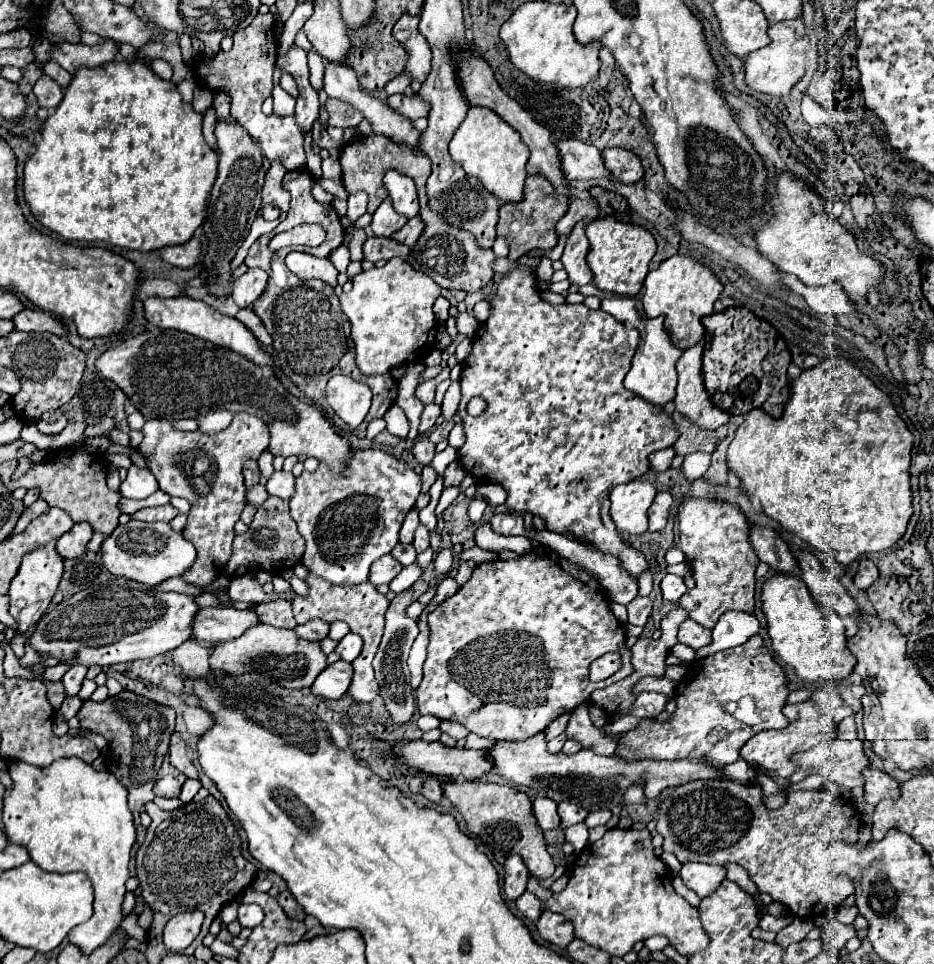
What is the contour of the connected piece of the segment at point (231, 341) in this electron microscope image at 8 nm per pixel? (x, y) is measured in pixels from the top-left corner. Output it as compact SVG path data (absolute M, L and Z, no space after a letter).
M174 296L174 298L146 298L144 302L144 316L148 320L150 326L158 326L158 328L174 328L180 332L188 332L192 336L198 336L202 340L208 342L216 342L220 346L226 346L238 354L242 354L244 358L252 360L254 364L260 366L272 366L272 358L262 350L262 346L256 342L256 338L248 332L248 328L244 328L244 324L236 318L224 316L222 312L218 312L216 308L204 304L202 300L192 300L188 296Z

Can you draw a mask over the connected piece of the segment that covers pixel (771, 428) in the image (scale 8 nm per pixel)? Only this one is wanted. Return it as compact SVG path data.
M826 358L818 362L814 368L802 370L798 378L792 380L792 390L790 390L790 400L786 402L782 418L772 418L764 410L754 408L752 412L746 414L744 422L738 426L734 440L730 442L728 448L728 468L742 478L742 484L748 492L758 496L762 510L778 520L786 530L794 532L802 540L806 540L812 548L820 550L822 554L838 560L840 564L852 564L860 554L868 552L880 552L890 546L894 546L906 532L908 520L912 516L912 490L910 490L910 450L912 450L912 434L906 428L906 422L898 416L898 412L892 406L892 400L874 386L870 378L866 378L856 366L852 366L846 358Z

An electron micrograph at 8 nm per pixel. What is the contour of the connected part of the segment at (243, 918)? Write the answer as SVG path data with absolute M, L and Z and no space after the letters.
M240 904L238 906L238 922L244 928L256 928L264 920L264 912L258 904Z

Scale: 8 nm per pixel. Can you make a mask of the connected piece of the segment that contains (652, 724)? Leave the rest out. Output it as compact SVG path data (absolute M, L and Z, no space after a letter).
M756 634L746 644L738 648L730 648L726 652L718 652L718 656L708 656L706 660L694 660L688 666L686 676L676 686L676 704L678 710L672 718L664 724L656 720L642 720L642 724L622 734L616 756L624 760L638 760L638 758L654 758L654 760L680 760L680 758L706 758L714 766L726 766L738 760L740 748L746 740L754 734L770 728L784 728L788 726L788 718L782 714L786 706L788 686L786 676L780 664L774 662L770 650L764 646L762 638Z

